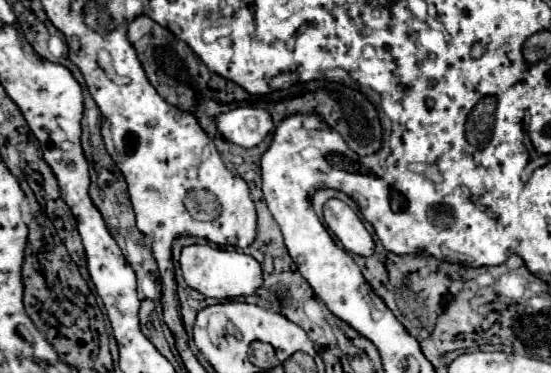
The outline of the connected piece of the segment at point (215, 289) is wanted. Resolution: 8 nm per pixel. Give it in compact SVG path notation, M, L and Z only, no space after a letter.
M187 246L181 252L181 270L185 276L185 282L201 292L203 296L217 298L217 300L229 300L229 298L239 298L239 296L251 296L263 286L263 272L261 264L243 252L237 250L223 250L223 248L213 248L213 246Z

